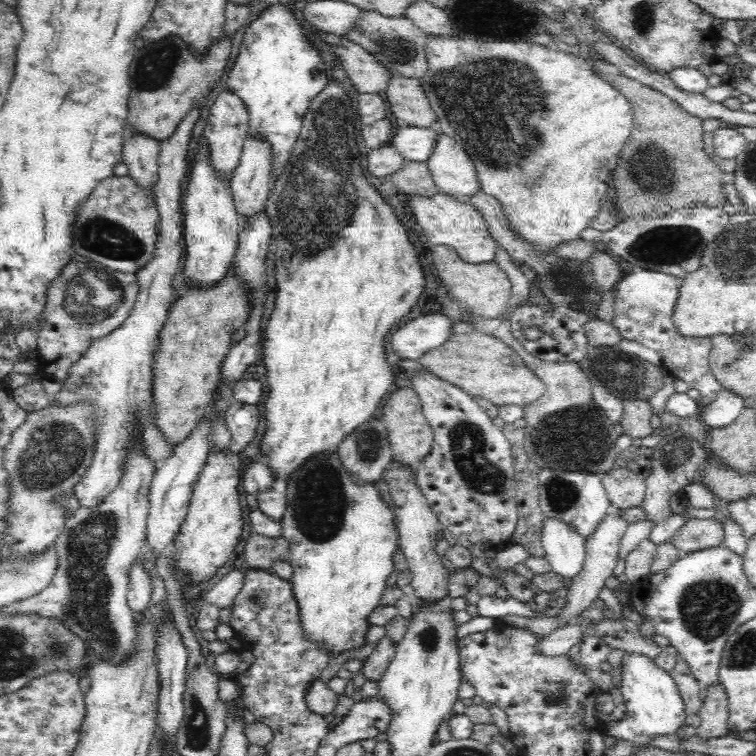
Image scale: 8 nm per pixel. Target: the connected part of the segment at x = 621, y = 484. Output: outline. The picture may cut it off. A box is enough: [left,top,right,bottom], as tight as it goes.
[600,469,645,511]

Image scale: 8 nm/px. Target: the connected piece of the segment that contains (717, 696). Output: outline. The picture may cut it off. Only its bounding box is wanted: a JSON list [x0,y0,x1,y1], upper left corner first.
[696,686,731,742]

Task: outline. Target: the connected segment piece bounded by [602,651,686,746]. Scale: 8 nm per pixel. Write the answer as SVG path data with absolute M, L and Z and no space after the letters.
M621 651L620 674L622 684L620 692L626 705L626 718L622 721L610 721L602 724L605 734L630 741L633 744L648 746L647 738L652 734L675 734L685 724L684 704L677 690L674 673L668 672L654 663L654 657L639 652Z

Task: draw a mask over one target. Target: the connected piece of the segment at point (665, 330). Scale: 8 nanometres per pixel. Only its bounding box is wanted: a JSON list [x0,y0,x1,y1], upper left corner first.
[611,269,721,403]

